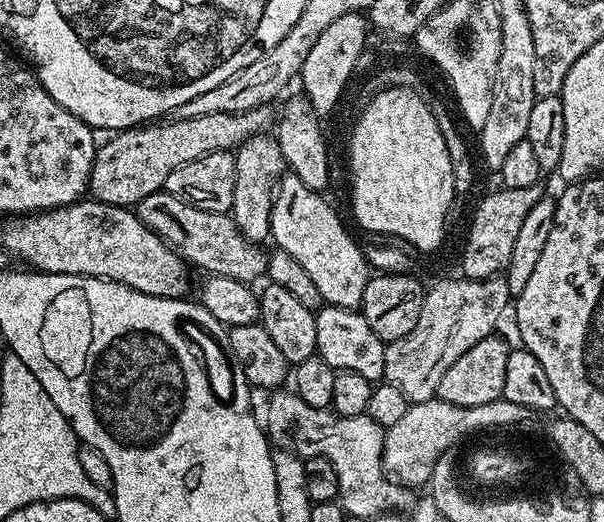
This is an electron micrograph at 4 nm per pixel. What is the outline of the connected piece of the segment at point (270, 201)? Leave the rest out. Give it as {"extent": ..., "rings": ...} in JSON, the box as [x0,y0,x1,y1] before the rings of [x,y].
{"extent":[229,132,287,242],"rings":[[[269,132],[257,133],[234,153],[236,163],[236,192],[232,195],[232,207],[229,214],[236,227],[249,241],[265,242],[270,237],[270,216],[274,206],[276,186],[287,172],[286,160],[280,149],[277,136]]]}

